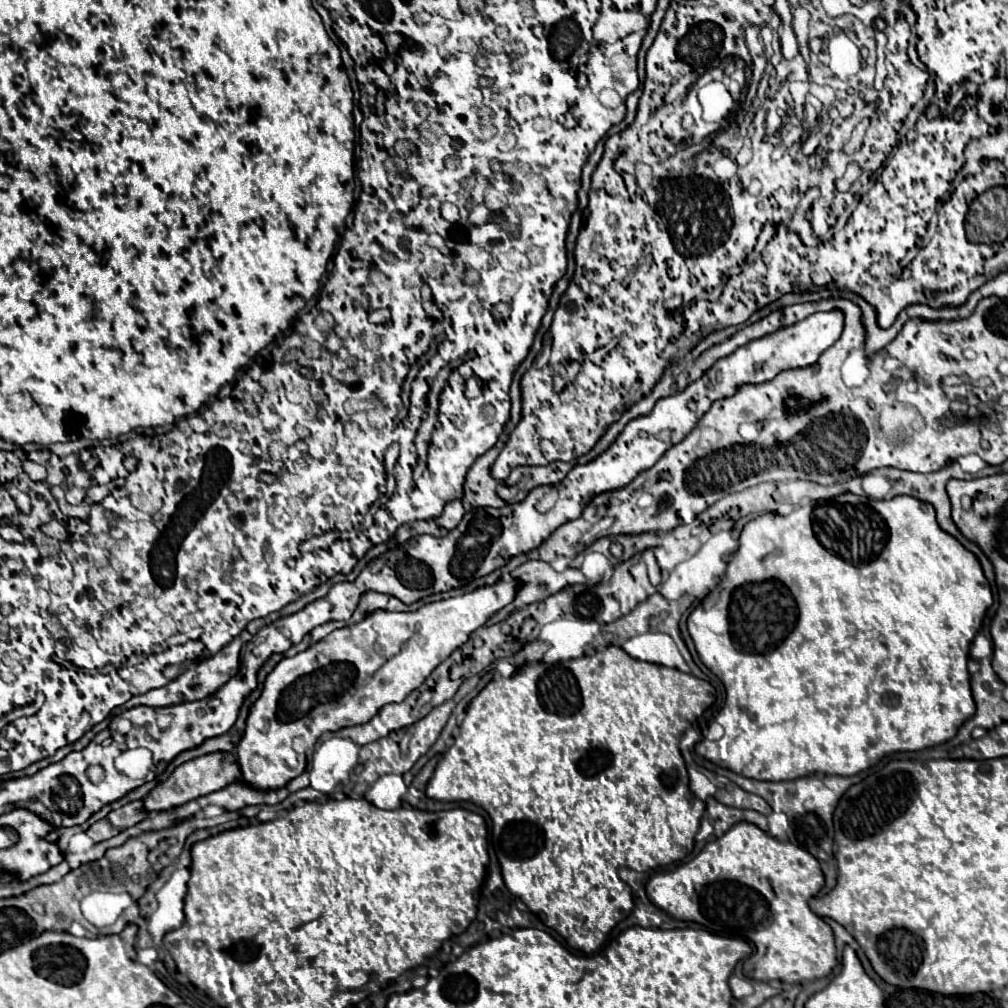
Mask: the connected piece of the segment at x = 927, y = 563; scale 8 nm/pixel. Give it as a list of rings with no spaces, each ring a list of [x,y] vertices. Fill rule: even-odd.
[[[844,493],[830,501],[812,501],[786,517],[778,513],[760,515],[744,525],[738,541],[740,547],[728,563],[722,583],[688,617],[688,631],[702,663],[726,689],[726,703],[715,718],[724,727],[724,737],[720,741],[700,741],[695,748],[698,755],[758,781],[788,781],[818,771],[825,775],[856,775],[890,753],[920,751],[952,739],[958,727],[974,715],[976,705],[970,693],[967,662],[970,643],[980,629],[986,609],[992,605],[992,591],[974,553],[938,527],[932,505],[914,497],[878,501]],[[850,521],[852,529],[846,529],[844,523]]]

